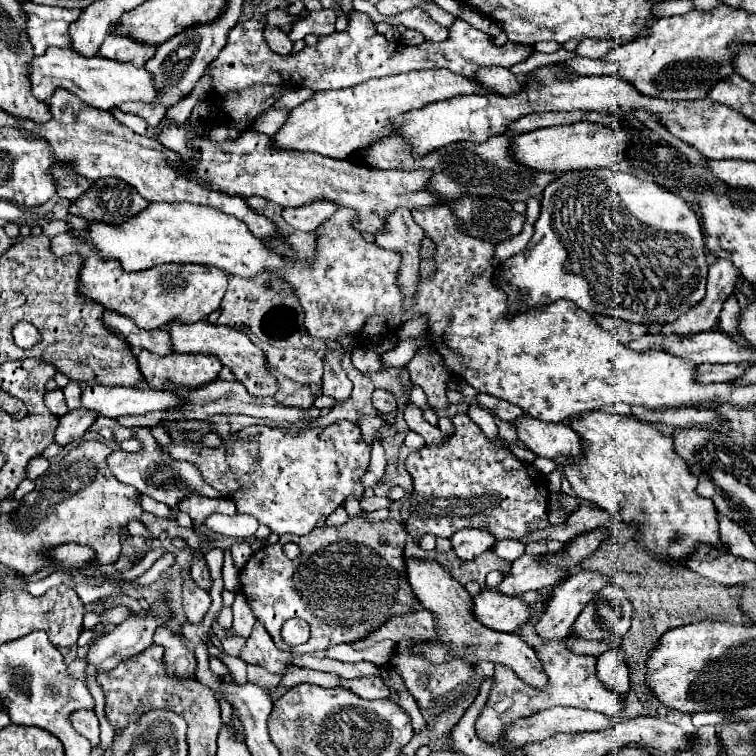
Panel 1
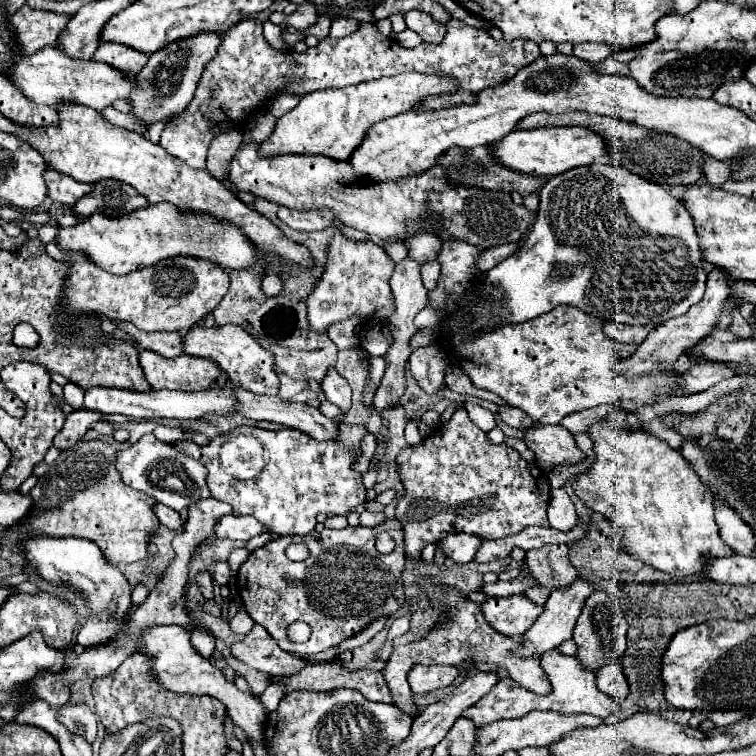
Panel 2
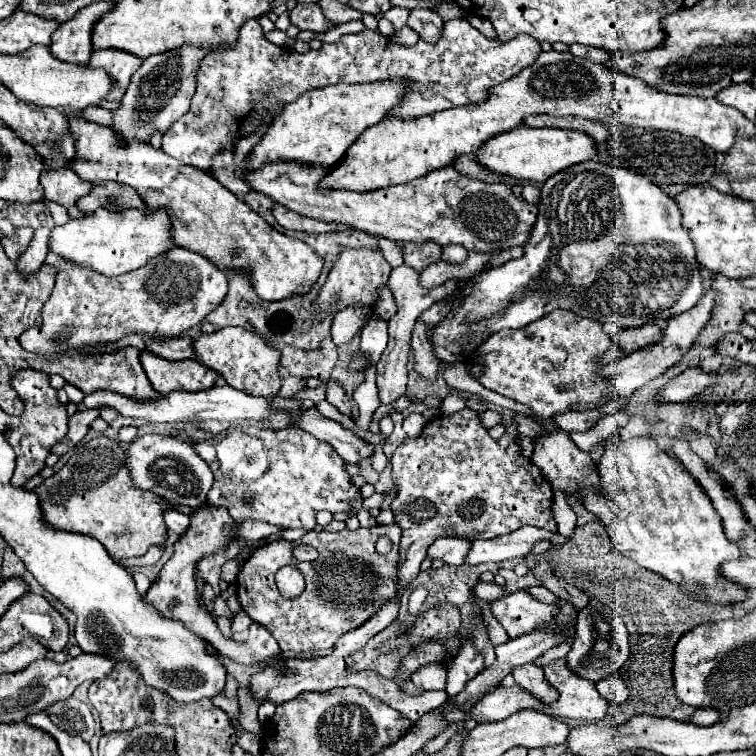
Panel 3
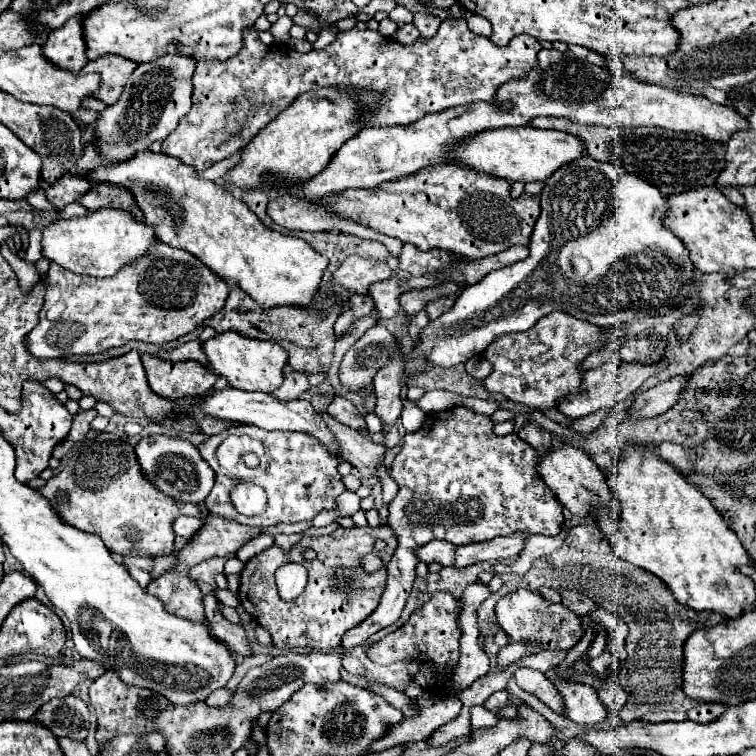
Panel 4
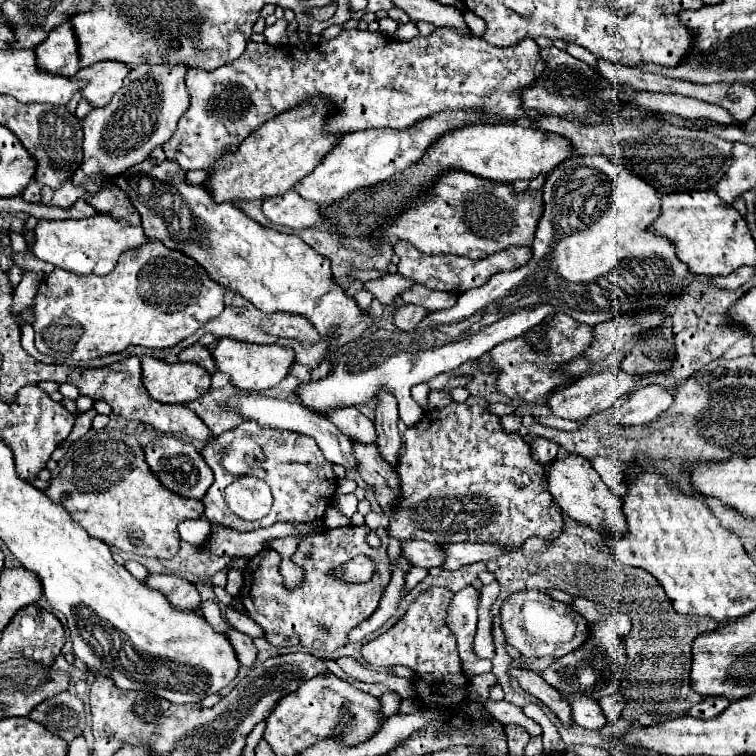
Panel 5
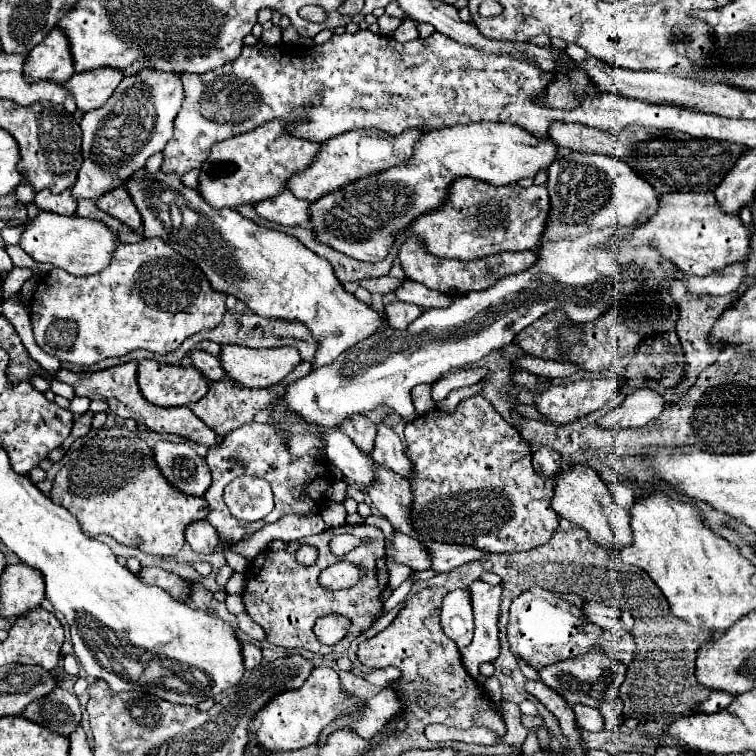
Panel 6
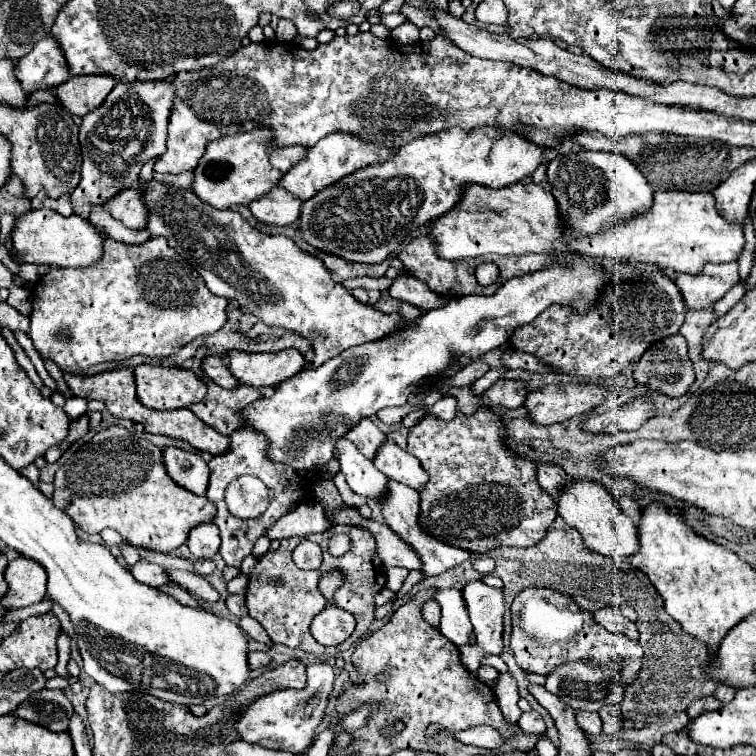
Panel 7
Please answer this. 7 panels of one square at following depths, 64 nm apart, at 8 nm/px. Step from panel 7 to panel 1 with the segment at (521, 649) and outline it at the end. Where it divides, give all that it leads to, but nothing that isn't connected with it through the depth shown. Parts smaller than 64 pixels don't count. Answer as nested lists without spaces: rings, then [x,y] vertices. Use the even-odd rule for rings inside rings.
[[[482,588],[476,596],[472,596],[472,616],[492,630],[514,632],[518,624],[528,618],[528,604],[496,590]]]

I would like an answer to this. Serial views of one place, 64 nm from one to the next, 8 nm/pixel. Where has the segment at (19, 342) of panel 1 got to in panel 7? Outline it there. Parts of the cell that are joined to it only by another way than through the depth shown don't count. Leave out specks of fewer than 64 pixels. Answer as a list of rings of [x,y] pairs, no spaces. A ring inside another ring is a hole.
[[[158,236],[144,244],[128,246],[108,238],[104,246],[102,262],[94,268],[50,268],[32,290],[32,314],[30,314],[30,338],[34,348],[54,360],[62,370],[84,370],[88,366],[124,360],[134,354],[146,354],[152,358],[166,358],[176,354],[184,344],[202,334],[220,330],[226,316],[228,300],[214,296],[200,274],[178,256],[168,242]]]

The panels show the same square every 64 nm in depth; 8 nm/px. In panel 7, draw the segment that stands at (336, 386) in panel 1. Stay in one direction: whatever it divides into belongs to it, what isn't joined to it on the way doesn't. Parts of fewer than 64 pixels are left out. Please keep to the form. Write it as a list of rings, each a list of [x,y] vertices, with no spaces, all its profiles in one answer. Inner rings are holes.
[[[360,420],[360,424],[356,424],[356,428],[352,428],[348,434],[346,434],[346,438],[348,440],[352,440],[356,446],[358,446],[358,450],[366,456],[366,458],[374,458],[376,456],[376,450],[378,450],[378,446],[382,444],[382,440],[384,440],[384,432],[372,422],[372,420]]]

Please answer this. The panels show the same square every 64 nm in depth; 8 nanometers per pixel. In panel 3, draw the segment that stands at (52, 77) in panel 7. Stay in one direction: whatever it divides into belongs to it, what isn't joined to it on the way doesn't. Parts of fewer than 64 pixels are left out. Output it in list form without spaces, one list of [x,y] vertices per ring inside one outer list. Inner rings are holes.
[[[114,2],[90,4],[88,8],[76,12],[72,20],[60,24],[52,36],[52,54],[64,62],[88,64],[92,54],[92,24],[96,24],[104,12],[110,12],[112,6]]]

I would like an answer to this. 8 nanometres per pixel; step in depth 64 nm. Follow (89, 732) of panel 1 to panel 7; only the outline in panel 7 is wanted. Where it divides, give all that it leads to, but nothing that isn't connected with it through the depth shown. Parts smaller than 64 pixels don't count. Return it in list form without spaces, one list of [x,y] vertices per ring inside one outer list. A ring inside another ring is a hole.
[[[42,690],[20,704],[14,714],[54,732],[68,732],[68,724],[74,716],[74,706],[64,690]]]

